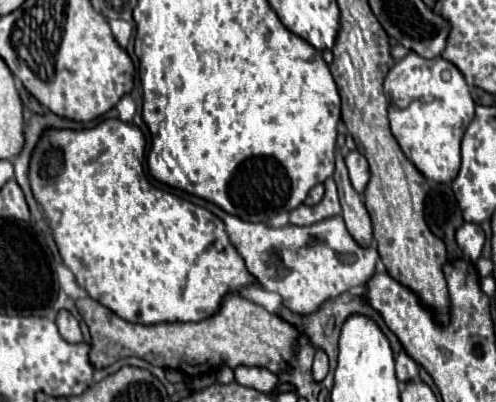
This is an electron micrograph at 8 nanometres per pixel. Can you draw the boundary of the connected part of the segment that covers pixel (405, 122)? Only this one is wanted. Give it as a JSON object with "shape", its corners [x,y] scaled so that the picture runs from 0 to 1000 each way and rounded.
{"shape":[[[837,127],[804,147],[776,192],[788,326],[821,396],[881,455],[905,455],[929,415],[929,341],[954,296],[958,254],[929,177],[901,147],[857,147]]]}

